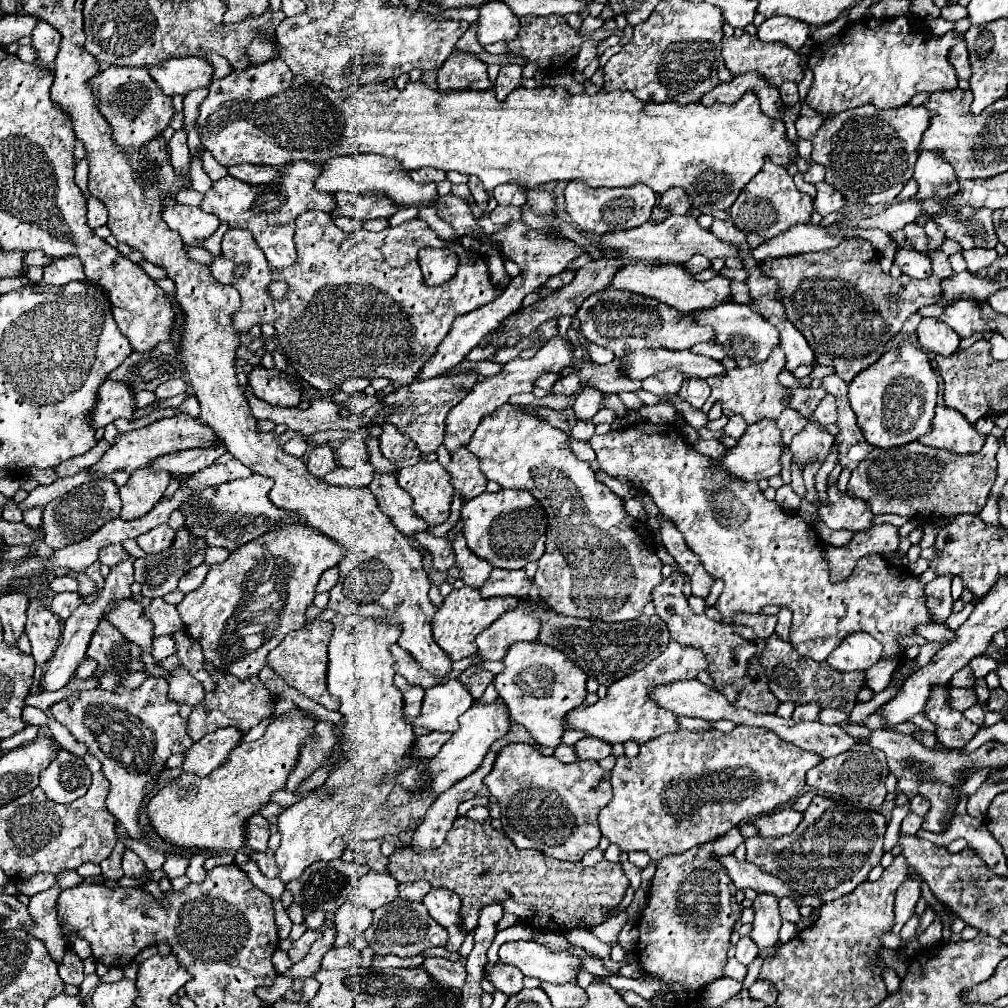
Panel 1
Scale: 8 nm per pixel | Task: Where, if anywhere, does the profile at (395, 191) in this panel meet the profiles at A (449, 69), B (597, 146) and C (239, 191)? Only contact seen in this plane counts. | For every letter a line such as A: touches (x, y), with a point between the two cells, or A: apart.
A: apart
B: touches (368, 153)
C: touches (317, 178)

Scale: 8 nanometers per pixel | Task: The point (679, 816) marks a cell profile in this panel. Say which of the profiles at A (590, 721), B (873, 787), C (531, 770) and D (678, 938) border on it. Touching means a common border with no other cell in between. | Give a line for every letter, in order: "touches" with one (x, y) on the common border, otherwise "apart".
A: touches (659, 735)
B: touches (809, 770)
C: touches (605, 804)
D: touches (697, 845)

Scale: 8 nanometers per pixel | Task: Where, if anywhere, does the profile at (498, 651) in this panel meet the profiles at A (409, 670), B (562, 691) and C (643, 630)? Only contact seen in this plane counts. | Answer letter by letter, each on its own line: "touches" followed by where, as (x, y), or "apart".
A: apart
B: touches (516, 643)
C: touches (535, 615)

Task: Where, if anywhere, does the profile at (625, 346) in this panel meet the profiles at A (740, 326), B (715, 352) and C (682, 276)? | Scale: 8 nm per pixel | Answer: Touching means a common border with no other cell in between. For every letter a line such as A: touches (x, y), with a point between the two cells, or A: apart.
A: touches (705, 325)
B: touches (701, 342)
C: touches (651, 297)

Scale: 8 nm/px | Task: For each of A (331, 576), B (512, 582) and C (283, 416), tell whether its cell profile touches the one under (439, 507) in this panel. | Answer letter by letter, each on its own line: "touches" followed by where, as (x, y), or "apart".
A: apart
B: apart
C: apart

